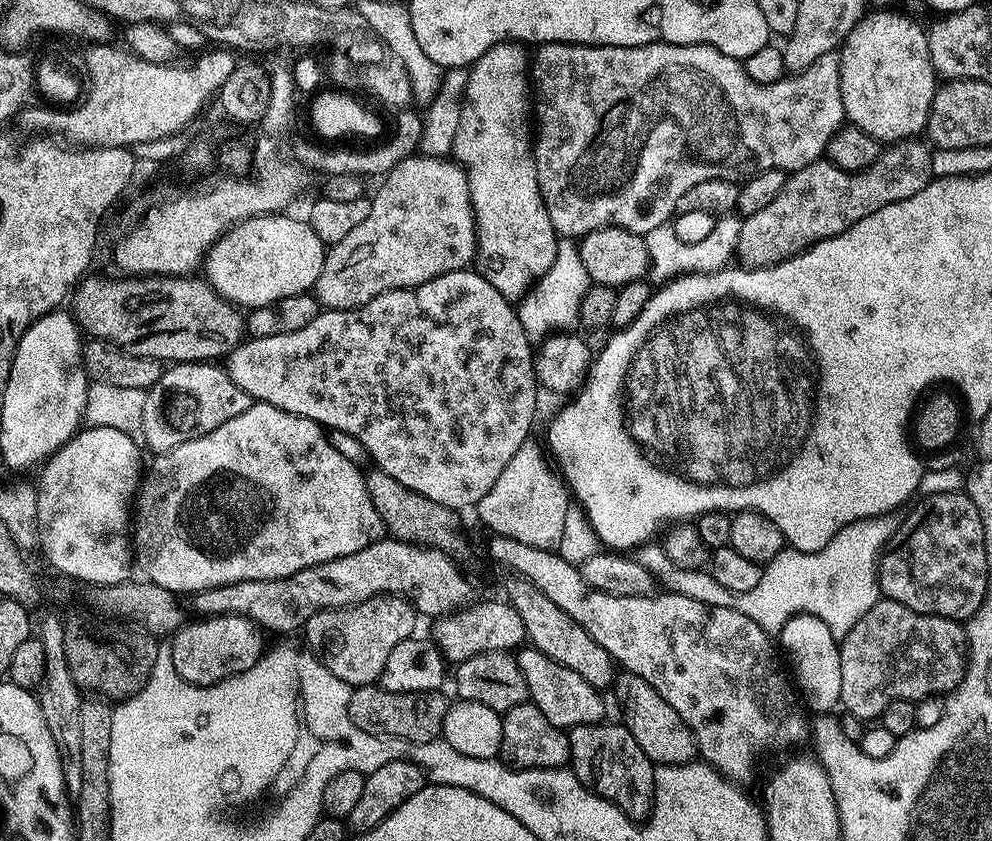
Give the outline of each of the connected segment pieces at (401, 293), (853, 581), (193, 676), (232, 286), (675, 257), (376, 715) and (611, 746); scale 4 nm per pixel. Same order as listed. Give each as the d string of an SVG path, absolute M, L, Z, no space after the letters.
M475 270L442 274L430 282L422 282L422 286L417 288L399 288L366 302L361 308L321 310L314 322L310 322L310 326L302 326L302 330L294 330L290 334L245 338L234 351L228 353L226 371L231 380L238 382L238 386L242 386L242 390L252 396L253 401L278 406L278 410L310 418L332 432L345 432L358 438L358 442L366 446L371 463L379 471L402 482L402 486L406 486L409 492L422 494L430 498L430 502L438 502L438 506L453 510L475 509L477 502L490 494L490 486L494 486L498 474L506 470L506 462L514 458L518 446L530 439L531 432L528 431L536 416L538 381L533 341L529 340L513 301L498 294L498 290L494 290L494 286L490 286L490 282L486 282L486 278L482 278Z
M896 512L859 520L838 530L832 541L817 552L785 547L783 552L763 565L764 573L758 586L745 592L726 590L726 586L714 582L707 570L678 567L656 542L639 545L634 558L652 575L653 581L660 583L661 580L667 591L694 598L694 602L706 602L706 606L738 610L746 614L746 618L758 622L766 633L778 634L790 617L806 614L820 618L830 628L830 634L843 638L850 634L858 618L862 618L862 614L881 599L880 586L876 582L876 561L891 540L892 533L900 529L900 521L901 517Z
M209 616L198 618L194 624L185 623L170 640L174 670L188 684L205 688L222 682L242 670L250 670L266 651L265 633L241 616Z
M284 215L251 216L248 220L242 220L232 225L208 249L208 254L202 261L202 276L222 299L241 309L251 310L267 308L270 304L277 304L282 298L290 298L290 294L302 294L315 289L318 274L322 274L326 246L318 238L318 234L314 234L307 219L295 220L292 216Z
M729 214L719 217L716 224L701 240L683 240L676 233L675 223L654 226L654 230L643 233L646 254L650 261L650 280L653 285L663 286L678 276L691 276L697 272L718 272L729 267L736 255L736 243L740 233L740 220Z
M379 683L364 684L360 688L352 688L350 694L350 706L348 713L350 714L350 722L354 722L354 726L358 726L358 730L366 730L366 734L374 734L375 736L389 736L390 738L402 738L406 742L430 742L431 740L441 739L448 706L449 697L444 697L443 691L435 692L391 692L385 688L381 688Z
M623 723L583 724L567 729L570 746L570 768L591 792L609 800L633 822L644 822L652 815L656 799L654 774L656 769L650 758L642 754L642 746L634 742L634 734Z

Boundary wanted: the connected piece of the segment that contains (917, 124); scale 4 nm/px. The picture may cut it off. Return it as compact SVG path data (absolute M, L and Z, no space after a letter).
M872 10L850 30L838 49L840 57L840 85L842 104L847 123L866 130L870 138L885 145L919 137L928 127L928 115L936 97L938 77L930 58L928 33L925 25L911 20L904 12Z

